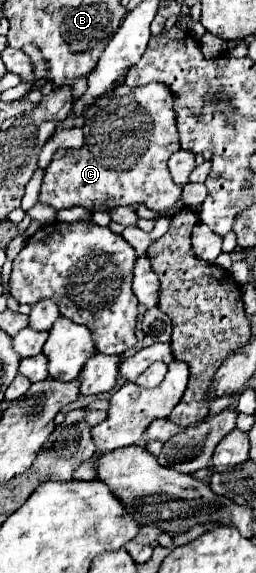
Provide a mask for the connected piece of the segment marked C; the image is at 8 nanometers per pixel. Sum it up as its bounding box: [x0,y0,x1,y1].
[40,82,182,212]

